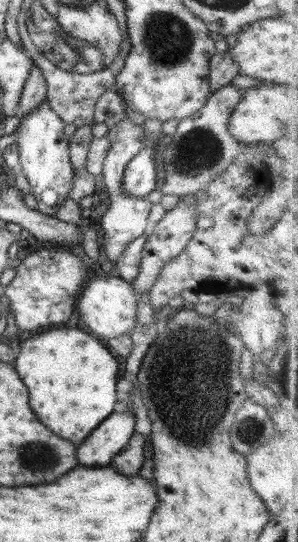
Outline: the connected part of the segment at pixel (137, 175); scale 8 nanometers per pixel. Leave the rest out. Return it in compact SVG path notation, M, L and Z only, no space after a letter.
M156 145L149 146L131 158L124 171L121 187L129 197L147 198L157 187L157 171L155 170Z

